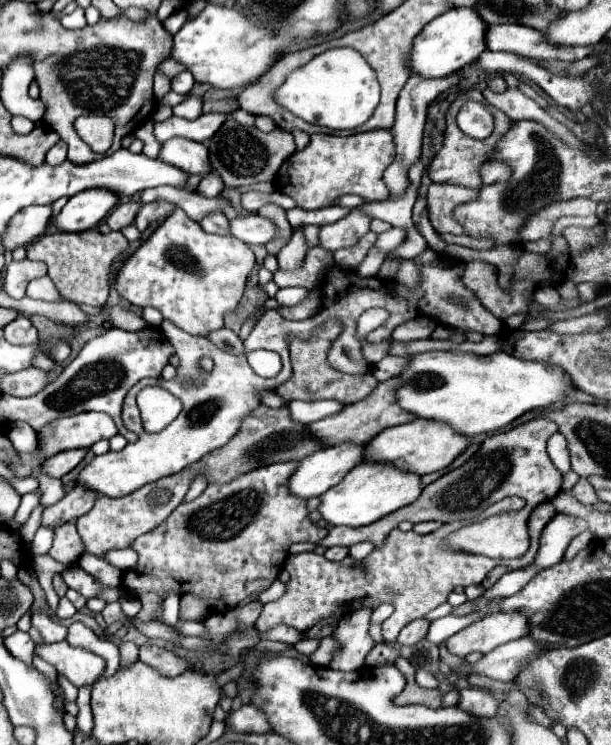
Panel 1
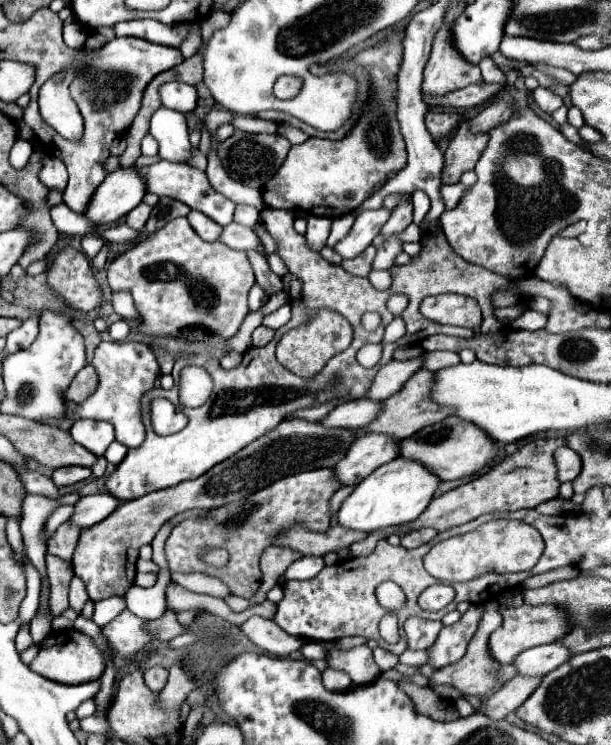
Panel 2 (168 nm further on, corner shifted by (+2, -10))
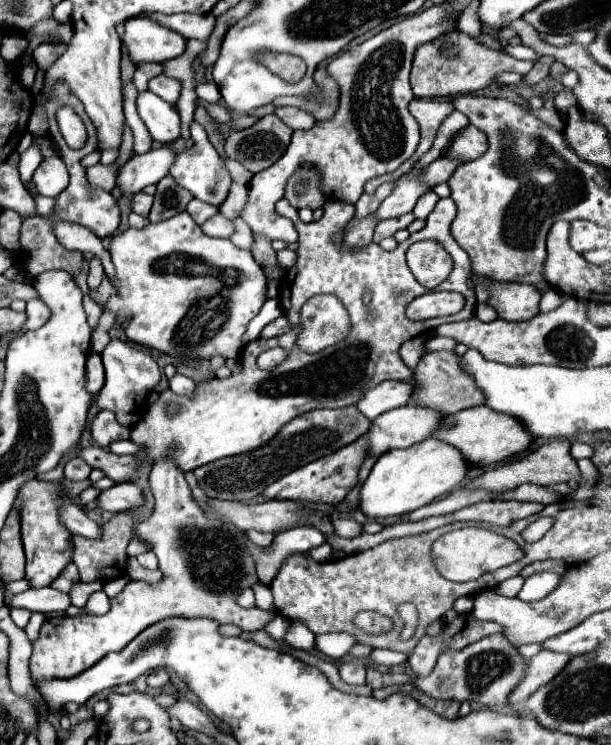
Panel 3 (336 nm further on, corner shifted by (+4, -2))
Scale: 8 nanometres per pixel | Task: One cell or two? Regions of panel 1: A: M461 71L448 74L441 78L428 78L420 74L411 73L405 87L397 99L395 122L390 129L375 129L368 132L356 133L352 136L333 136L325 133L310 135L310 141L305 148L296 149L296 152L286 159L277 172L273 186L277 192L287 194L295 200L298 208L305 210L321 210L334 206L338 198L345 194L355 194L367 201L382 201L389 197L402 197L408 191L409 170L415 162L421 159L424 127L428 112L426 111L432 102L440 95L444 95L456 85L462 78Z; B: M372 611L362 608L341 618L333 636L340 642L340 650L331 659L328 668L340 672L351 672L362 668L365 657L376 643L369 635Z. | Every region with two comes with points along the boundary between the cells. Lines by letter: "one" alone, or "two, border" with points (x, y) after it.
A: two, border (390, 128), (395, 147), (395, 157), (382, 175), (390, 196)
B: one

